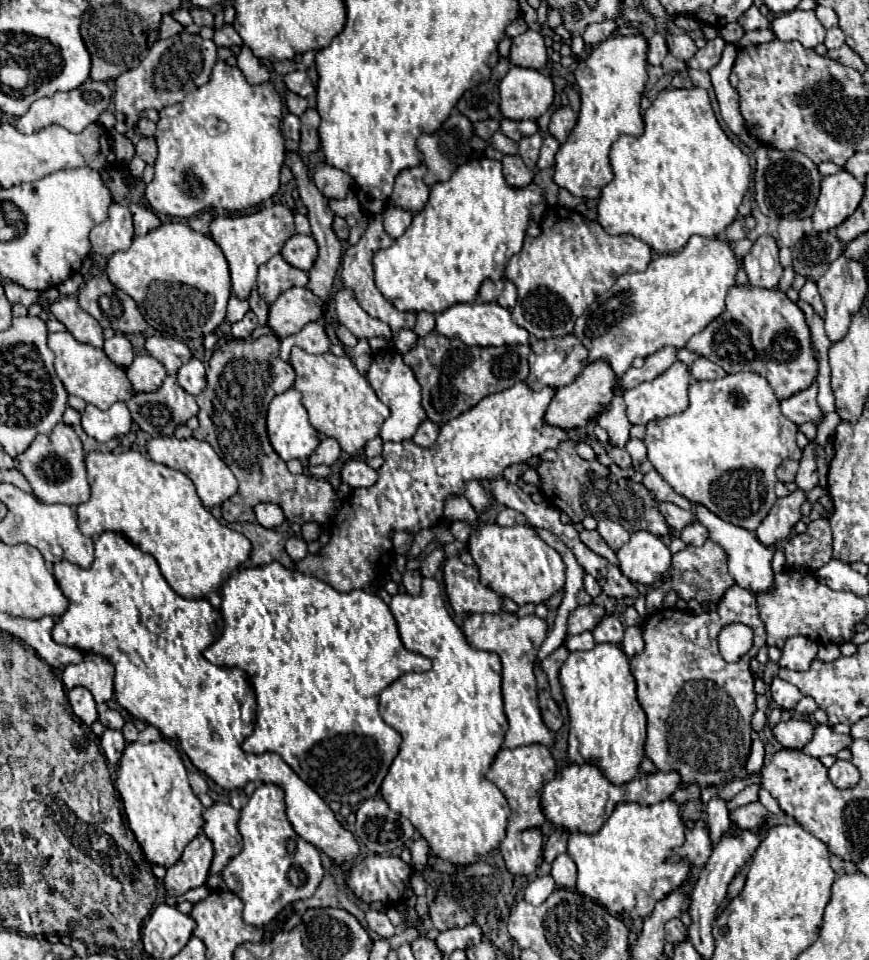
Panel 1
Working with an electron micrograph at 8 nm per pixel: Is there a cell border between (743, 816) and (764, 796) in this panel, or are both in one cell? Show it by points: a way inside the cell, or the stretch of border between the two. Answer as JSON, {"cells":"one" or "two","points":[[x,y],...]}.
{"cells":"two","points":[[759,800],[760,803],[762,803],[762,805],[764,805],[764,807],[771,813],[772,817]]}

